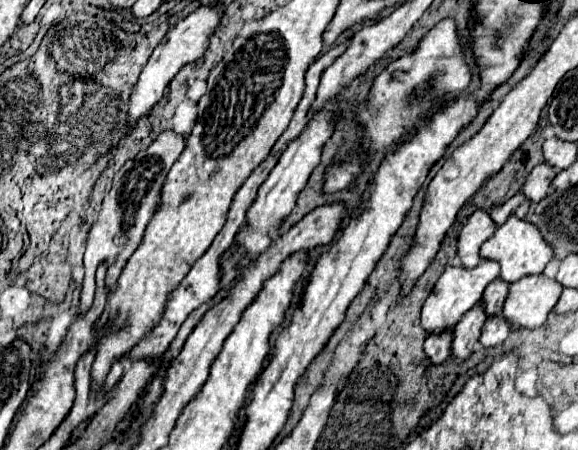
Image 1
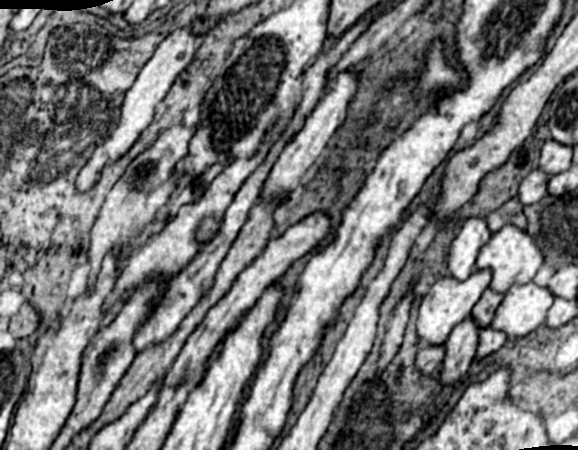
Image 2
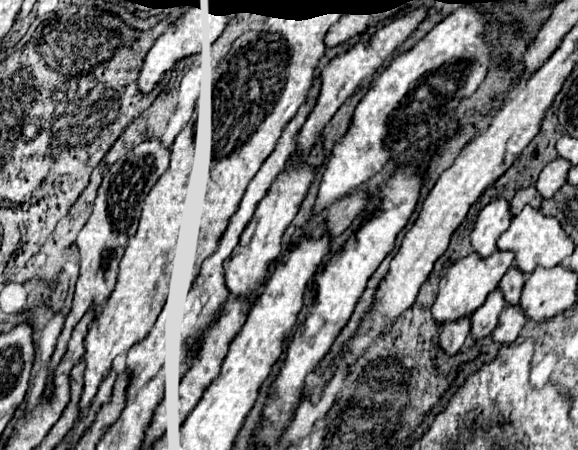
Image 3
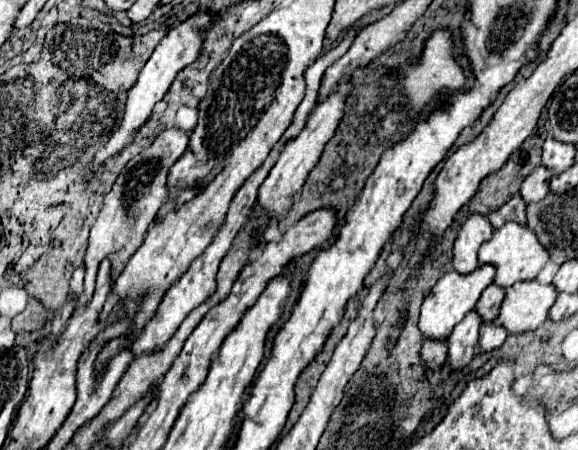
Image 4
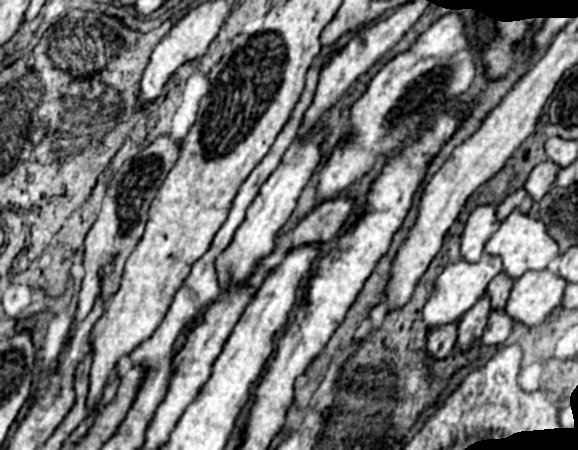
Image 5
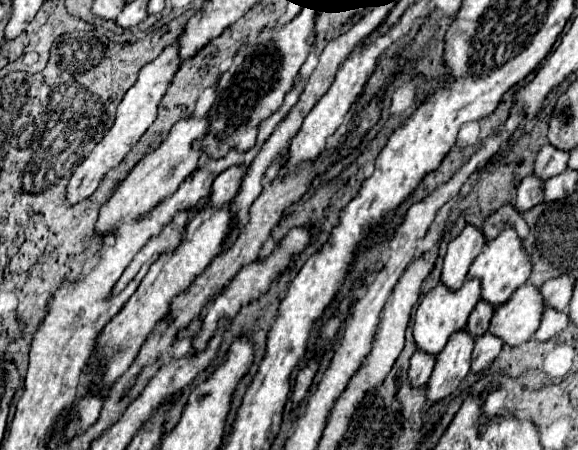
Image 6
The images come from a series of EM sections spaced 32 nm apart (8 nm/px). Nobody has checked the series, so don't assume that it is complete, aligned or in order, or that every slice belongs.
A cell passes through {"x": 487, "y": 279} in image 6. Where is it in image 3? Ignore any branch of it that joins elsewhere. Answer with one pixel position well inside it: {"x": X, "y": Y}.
{"x": 538, "y": 240}

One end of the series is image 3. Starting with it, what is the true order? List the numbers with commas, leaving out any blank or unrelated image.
3, 5, 1, 4, 2, 6

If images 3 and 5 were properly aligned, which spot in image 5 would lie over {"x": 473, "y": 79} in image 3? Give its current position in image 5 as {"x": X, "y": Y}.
{"x": 465, "y": 79}

